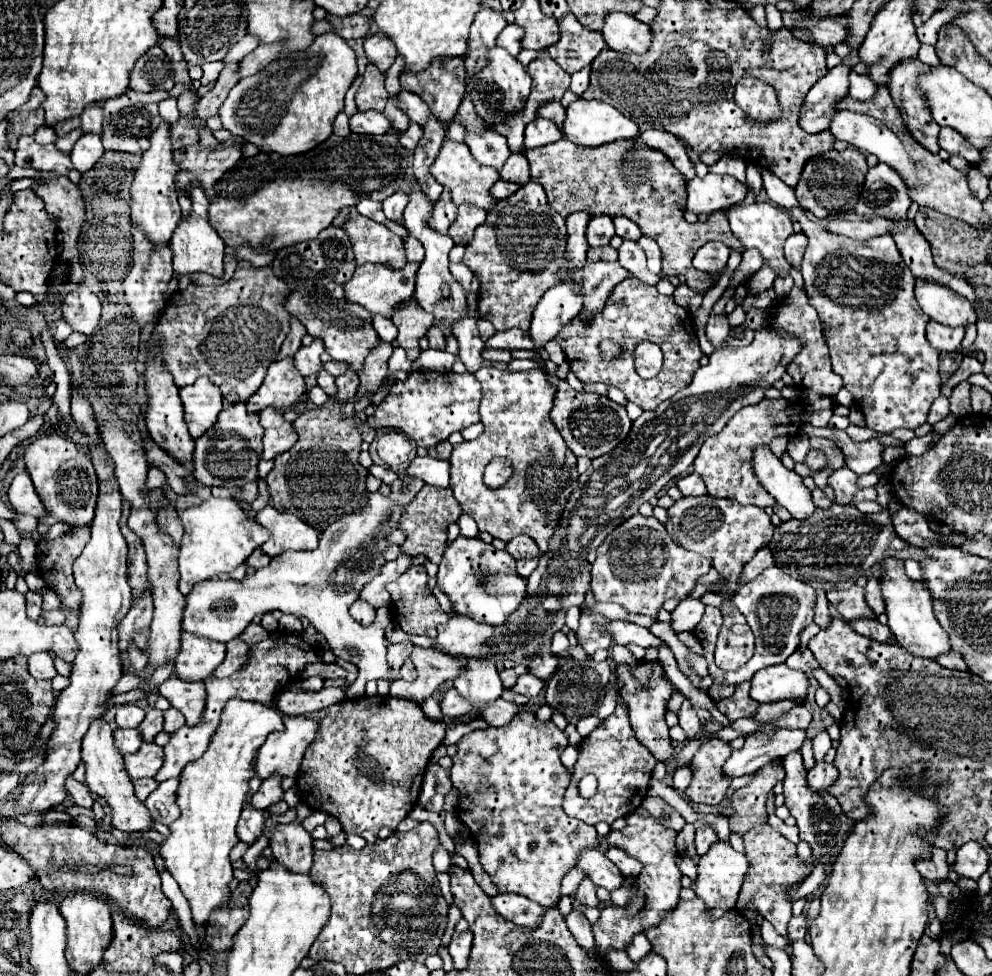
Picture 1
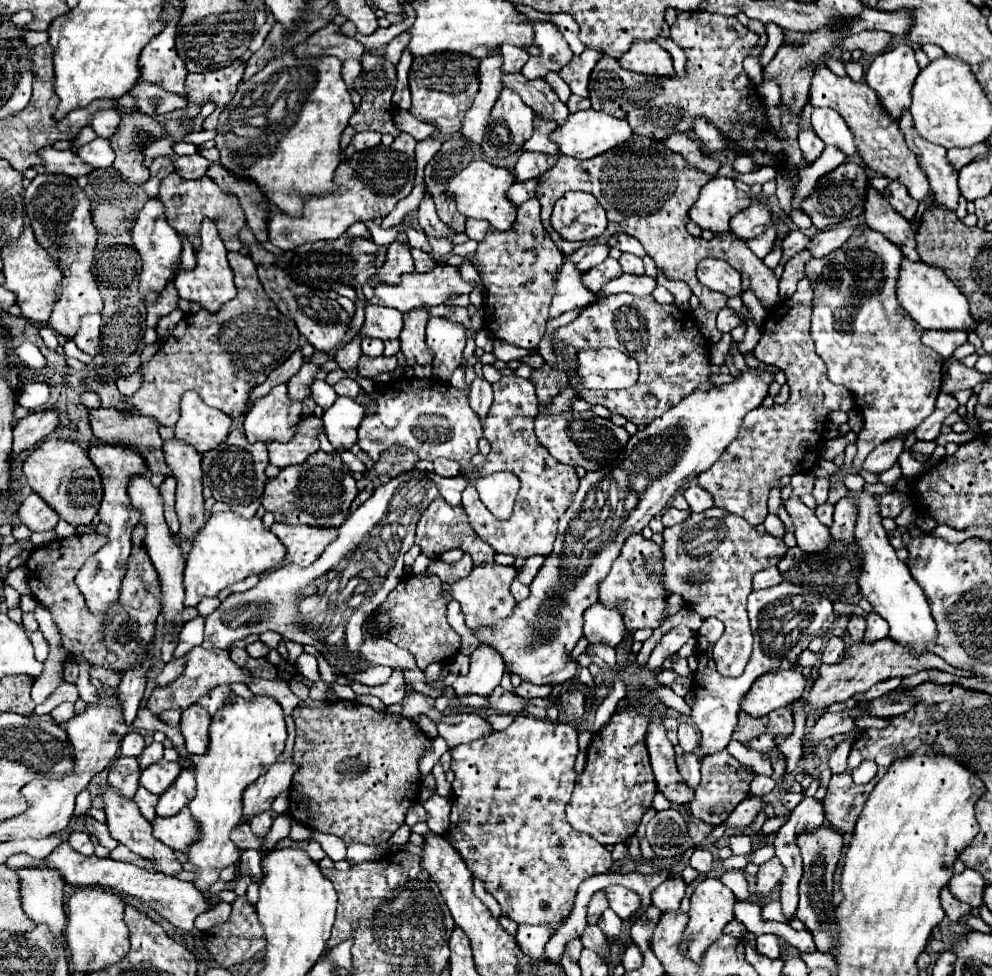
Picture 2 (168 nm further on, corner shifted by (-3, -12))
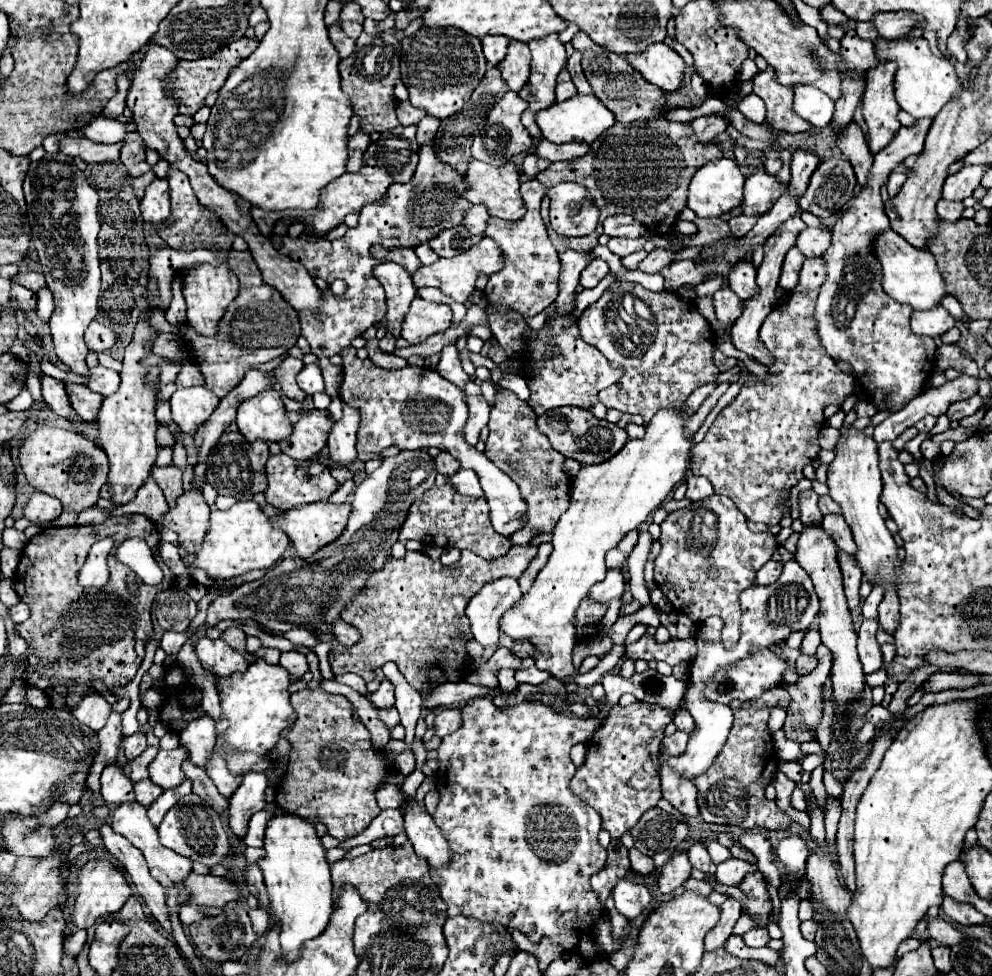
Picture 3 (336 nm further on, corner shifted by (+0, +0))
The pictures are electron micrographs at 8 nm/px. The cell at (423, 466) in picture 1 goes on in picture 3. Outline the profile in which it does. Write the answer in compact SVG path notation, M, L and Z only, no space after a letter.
M457 470L455 474L451 474L449 484L453 484L453 488L463 494L463 496L483 496L481 486L479 486L479 478L473 470Z

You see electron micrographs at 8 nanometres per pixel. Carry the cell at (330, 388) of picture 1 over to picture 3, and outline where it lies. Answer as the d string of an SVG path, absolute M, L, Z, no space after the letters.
M307 364L299 374L297 374L297 384L309 394L313 396L315 392L323 392L325 390L325 382L321 376L321 370L317 364Z

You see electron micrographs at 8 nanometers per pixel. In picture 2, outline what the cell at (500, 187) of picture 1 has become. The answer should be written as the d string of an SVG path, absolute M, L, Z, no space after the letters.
M532 178L532 180L526 180L526 182L514 182L508 190L508 198L520 206L522 202L526 202L528 198L534 196L534 190L536 190L536 184L538 184L538 178Z

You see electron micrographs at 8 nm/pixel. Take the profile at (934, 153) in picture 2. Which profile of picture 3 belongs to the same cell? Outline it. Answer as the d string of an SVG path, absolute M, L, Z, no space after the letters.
M943 198L937 202L937 214L939 214L939 218L943 218L947 222L959 220L961 212L963 212L961 202L951 202L951 200L943 200Z

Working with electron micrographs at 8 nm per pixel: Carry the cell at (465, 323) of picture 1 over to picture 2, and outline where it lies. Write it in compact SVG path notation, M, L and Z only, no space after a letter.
M476 378L470 386L468 400L470 400L470 406L474 408L476 416L480 420L484 420L484 416L488 414L490 404L492 404L492 386L490 386L490 382L486 382L482 378Z

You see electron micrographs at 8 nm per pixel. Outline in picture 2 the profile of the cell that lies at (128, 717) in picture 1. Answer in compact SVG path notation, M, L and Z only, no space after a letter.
M130 732L128 736L124 736L124 740L122 740L122 746L120 746L120 754L122 756L140 756L140 752L144 750L144 738L142 738L142 734L138 734L138 732Z

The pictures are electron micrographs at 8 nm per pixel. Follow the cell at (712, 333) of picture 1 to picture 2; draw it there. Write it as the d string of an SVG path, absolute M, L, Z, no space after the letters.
M722 308L720 312L718 312L718 330L720 332L732 332L734 328L738 328L738 326L742 326L742 324L746 324L746 320L744 318L740 318L738 316L738 312L734 312L734 310L730 310L730 308Z

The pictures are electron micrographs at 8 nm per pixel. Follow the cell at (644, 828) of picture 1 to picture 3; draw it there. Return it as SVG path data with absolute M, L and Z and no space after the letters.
M685 848L674 854L667 864L662 866L657 876L657 886L663 894L671 894L677 886L681 886L689 878L689 872L692 870Z

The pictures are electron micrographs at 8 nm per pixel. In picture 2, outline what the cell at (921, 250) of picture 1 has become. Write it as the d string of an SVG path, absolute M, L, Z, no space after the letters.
M868 184L868 196L866 196L866 224L878 232L882 232L890 242L894 242L904 256L910 260L920 260L916 252L914 238L908 236L910 224L904 220L896 210L890 208L890 204L884 200L884 196Z

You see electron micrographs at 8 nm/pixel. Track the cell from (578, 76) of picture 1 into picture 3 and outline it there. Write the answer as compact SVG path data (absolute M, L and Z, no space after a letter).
M561 82L561 84L557 84L555 94L557 94L557 102L565 102L565 100L573 98L577 94L577 90L575 90L575 86L571 82Z

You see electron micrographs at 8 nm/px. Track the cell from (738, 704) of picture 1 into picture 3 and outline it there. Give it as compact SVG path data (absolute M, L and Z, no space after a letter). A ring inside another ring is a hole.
M777 686L761 700L749 700L749 702L739 702L733 700L731 710L735 714L735 724L731 728L731 736L727 738L723 750L715 758L713 766L695 778L695 786L699 790L699 812L705 822L715 822L715 824L735 824L743 828L755 828L763 826L769 830L783 830L789 826L791 818L783 814L775 802L769 802L765 798L765 786L771 782L777 770L777 754L773 746L773 738L767 732L767 720L769 712L774 706L782 706L787 709L789 706L789 692L785 686ZM725 778L735 780L735 782L725 782Z

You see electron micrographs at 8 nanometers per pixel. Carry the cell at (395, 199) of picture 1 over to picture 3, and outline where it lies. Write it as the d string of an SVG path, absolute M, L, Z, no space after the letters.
M381 262L373 268L373 274L387 294L387 328L399 336L401 316L409 310L411 300L417 296L417 288L413 288L411 274L397 262Z

